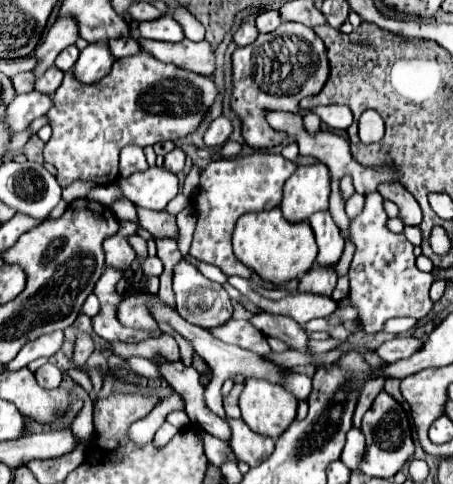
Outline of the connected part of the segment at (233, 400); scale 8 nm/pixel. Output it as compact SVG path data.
M235 383L235 387L231 389L231 393L223 398L223 406L227 417L235 417L239 419L239 393L243 389L243 383Z

